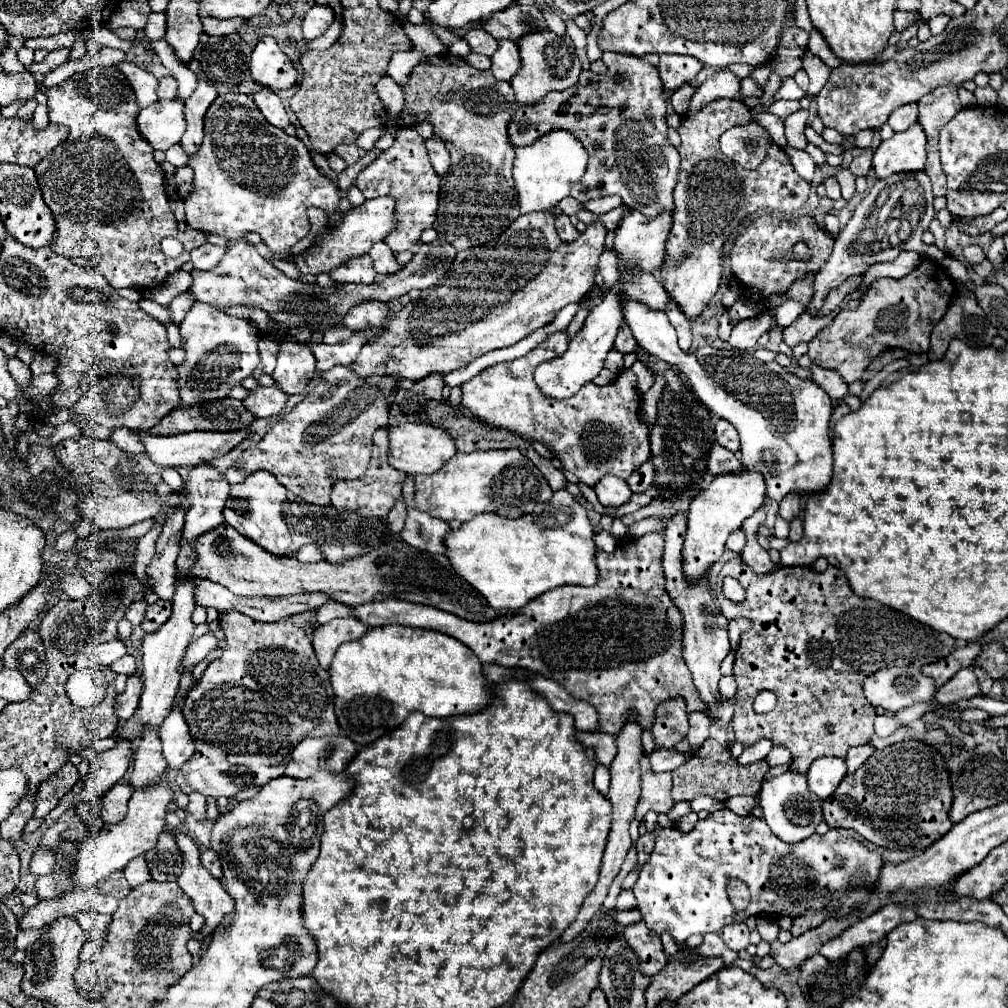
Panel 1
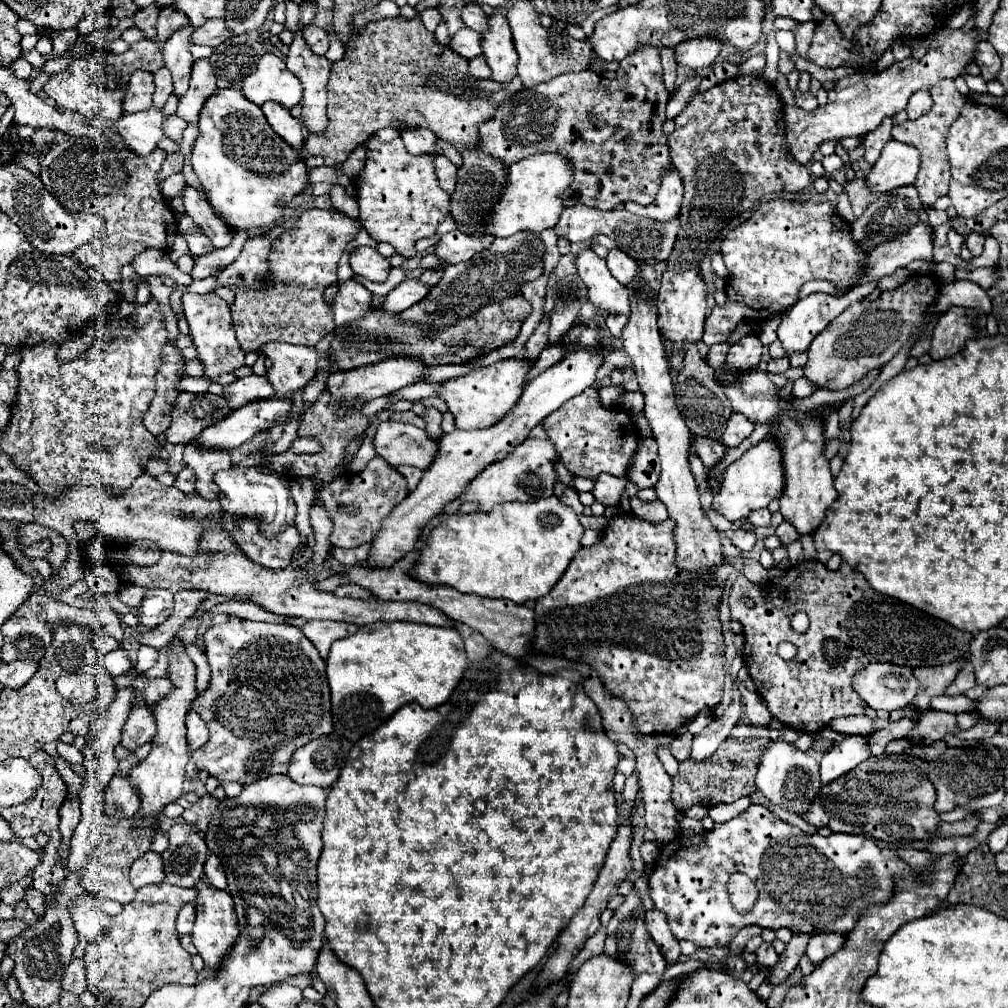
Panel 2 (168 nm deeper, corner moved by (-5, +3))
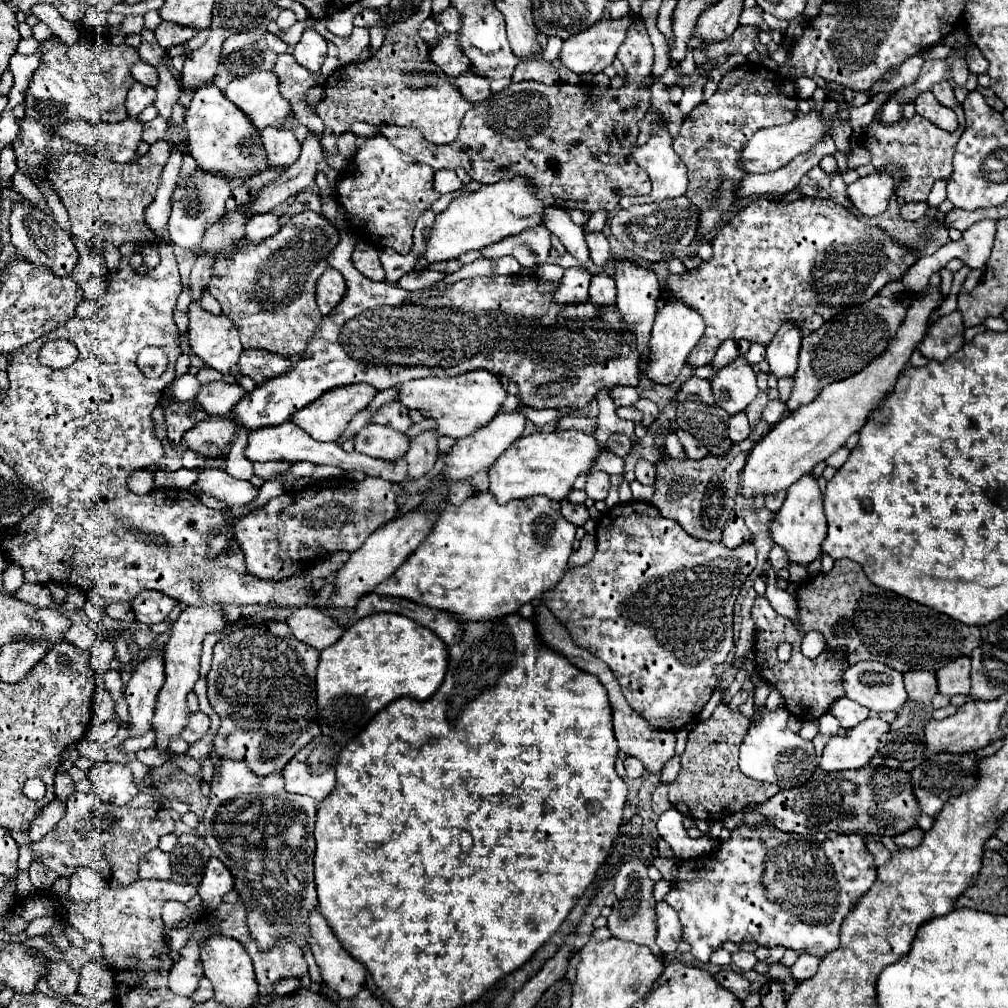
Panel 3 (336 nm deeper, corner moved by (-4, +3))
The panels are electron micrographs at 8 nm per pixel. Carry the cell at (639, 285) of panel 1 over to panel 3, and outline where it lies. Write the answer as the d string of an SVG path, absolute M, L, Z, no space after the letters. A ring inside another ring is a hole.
M586 231L586 243L588 243L590 257L592 257L594 265L606 267L610 261L610 245L608 245L608 239L604 237L604 233Z

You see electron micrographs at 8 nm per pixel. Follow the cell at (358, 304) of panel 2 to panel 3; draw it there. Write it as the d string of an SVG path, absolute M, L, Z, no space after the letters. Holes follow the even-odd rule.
M328 269L316 285L316 297L318 297L318 307L324 315L328 315L346 295L346 279L342 277L340 271Z

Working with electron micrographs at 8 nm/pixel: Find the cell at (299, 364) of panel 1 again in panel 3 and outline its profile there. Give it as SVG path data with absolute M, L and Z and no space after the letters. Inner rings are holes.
M246 349L242 351L242 359L238 361L242 375L250 375L258 385L274 379L294 367L290 357L264 351L264 349Z

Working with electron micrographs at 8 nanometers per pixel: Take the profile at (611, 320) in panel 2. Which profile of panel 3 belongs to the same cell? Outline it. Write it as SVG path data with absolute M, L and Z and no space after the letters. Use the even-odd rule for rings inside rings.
M594 275L592 277L590 303L596 307L616 307L616 283L610 275Z

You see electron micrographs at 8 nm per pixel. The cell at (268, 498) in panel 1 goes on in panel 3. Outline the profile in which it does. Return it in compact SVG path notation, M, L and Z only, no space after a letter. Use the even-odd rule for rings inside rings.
M204 467L198 475L198 485L202 493L226 503L226 507L242 507L258 497L258 487L254 487L250 481L234 479L222 469Z

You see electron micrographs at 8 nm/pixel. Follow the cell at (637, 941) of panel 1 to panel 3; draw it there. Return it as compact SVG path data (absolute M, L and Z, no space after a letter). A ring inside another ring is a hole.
M660 901L656 905L656 927L658 927L658 935L656 935L656 943L660 947L660 951L664 955L668 953L676 953L678 949L678 941L682 939L682 929L678 925L678 915L674 913L674 909L670 909L670 905L666 905L664 901Z

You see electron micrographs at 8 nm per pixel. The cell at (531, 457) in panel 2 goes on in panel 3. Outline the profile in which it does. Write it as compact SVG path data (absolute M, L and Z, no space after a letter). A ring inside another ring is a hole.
M536 431L526 437L520 437L506 453L502 453L502 457L494 463L494 467L488 473L488 491L500 505L506 505L512 499L526 499L532 495L546 495L554 501L562 501L562 497L568 497L574 479L580 473L588 471L596 457L598 441L592 435L578 431Z

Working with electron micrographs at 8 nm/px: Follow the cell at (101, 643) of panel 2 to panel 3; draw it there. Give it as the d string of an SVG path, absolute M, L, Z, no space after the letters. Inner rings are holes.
M72 625L64 639L70 641L72 645L80 647L80 649L90 649L94 645L94 641L100 639L100 637L98 637L96 629L90 627L90 625Z

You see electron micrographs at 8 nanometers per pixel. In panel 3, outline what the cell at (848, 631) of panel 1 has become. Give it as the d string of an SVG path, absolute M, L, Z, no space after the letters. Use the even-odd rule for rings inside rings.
M850 559L836 561L830 573L820 571L808 577L796 591L796 603L802 629L820 631L826 639L826 649L814 659L804 657L800 651L802 633L790 619L778 615L768 601L758 597L752 605L752 619L756 625L754 667L764 681L772 683L772 687L782 693L786 709L802 721L820 719L830 711L836 699L846 695L842 675L858 661L878 659L900 673L914 669L938 671L946 663L970 655L982 639L978 627L968 627L948 615L872 585L862 565ZM778 641L790 641L794 647L788 663L776 657Z

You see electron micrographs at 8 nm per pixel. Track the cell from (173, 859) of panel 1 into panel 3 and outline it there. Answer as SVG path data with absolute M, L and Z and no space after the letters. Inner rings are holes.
M192 833L178 835L176 847L170 851L172 879L182 885L200 885L208 859L210 849L202 837Z

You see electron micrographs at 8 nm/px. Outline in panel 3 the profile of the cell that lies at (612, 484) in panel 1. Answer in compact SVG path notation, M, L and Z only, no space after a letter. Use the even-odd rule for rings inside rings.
M594 471L594 473L588 477L586 493L590 495L590 499L600 501L600 499L606 499L610 487L612 487L612 485L610 485L610 475L604 473L604 471Z

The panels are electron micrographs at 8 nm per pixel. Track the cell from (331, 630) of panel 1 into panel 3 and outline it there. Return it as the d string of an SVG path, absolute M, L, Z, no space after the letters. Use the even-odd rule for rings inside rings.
M300 609L298 613L292 613L286 623L294 631L296 639L304 641L306 645L318 651L334 645L346 631L344 625L336 623L332 617L318 613L314 609Z

